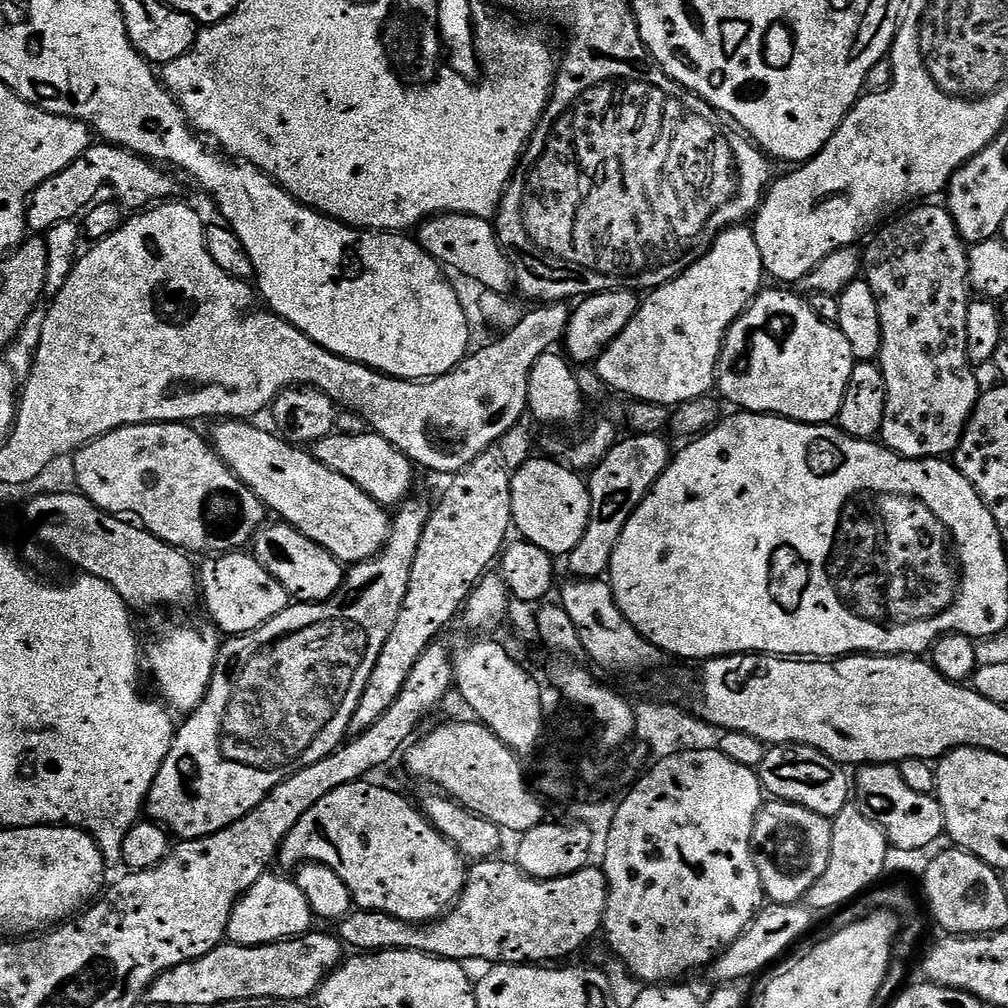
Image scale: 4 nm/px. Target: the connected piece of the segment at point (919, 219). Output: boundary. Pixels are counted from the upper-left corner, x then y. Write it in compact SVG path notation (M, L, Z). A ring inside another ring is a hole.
M936 202L921 203L885 223L867 241L868 249L862 252L862 272L870 290L874 290L882 322L878 363L886 378L886 418L882 418L879 439L885 448L910 460L951 457L982 393L977 369L967 356L969 245L961 238L947 207L940 205L939 208L932 203Z

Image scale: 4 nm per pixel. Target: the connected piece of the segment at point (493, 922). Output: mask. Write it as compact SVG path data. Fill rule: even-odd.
M511 859L475 861L467 869L464 888L456 903L439 920L426 924L411 924L385 912L371 912L365 908L353 910L339 921L340 943L357 953L382 952L386 948L405 948L441 956L447 960L488 960L493 964L528 964L529 962L560 962L563 956L576 952L592 935L601 931L608 901L608 879L600 866L589 866L569 876L553 880L536 880L521 872Z

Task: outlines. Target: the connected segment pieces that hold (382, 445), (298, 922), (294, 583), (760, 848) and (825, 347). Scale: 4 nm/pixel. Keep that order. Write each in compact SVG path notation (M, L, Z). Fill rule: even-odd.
M369 430L357 436L333 434L311 445L310 451L318 462L322 462L322 466L342 474L342 478L350 478L354 486L361 488L381 506L403 505L413 495L412 483L416 480L417 469L405 452L398 451L377 432Z
M264 873L232 908L230 922L225 932L231 944L253 948L254 945L274 944L278 941L305 936L313 929L316 917L310 910L306 896L291 877Z
M269 523L254 537L254 555L271 576L278 578L288 591L289 597L300 602L327 602L339 593L344 584L346 568L341 561L332 556L325 548L318 546L306 534L302 534L290 524Z
M772 798L761 803L752 831L752 853L765 897L773 904L803 901L814 882L826 872L831 845L832 820L829 817L785 800Z
M780 290L784 292L761 291L760 295L748 305L748 309L736 319L730 326L730 330L724 339L724 345L720 351L720 366L718 369L718 392L721 392L730 403L736 404L737 409L746 412L767 412L769 416L784 416L788 420L797 420L803 424L831 424L840 415L842 398L846 394L846 386L850 382L850 374L856 369L858 361L850 350L850 342L846 342L846 334L840 332L834 324L822 322L818 314L814 314L811 303L807 299L795 296L792 290Z

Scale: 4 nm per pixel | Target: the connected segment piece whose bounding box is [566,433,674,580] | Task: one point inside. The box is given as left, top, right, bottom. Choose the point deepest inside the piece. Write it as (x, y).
(620, 481)

